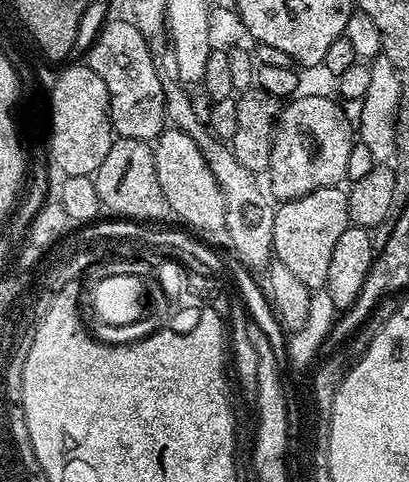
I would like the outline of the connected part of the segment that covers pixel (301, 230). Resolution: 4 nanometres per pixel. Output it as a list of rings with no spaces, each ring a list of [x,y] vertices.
[[[342,187],[317,189],[303,197],[281,202],[275,208],[274,226],[272,227],[274,257],[284,263],[311,291],[321,290],[325,286],[328,279],[328,266],[332,263],[332,250],[336,247],[336,239],[340,239],[340,235],[344,235],[344,231],[352,224],[346,195],[347,190]]]

